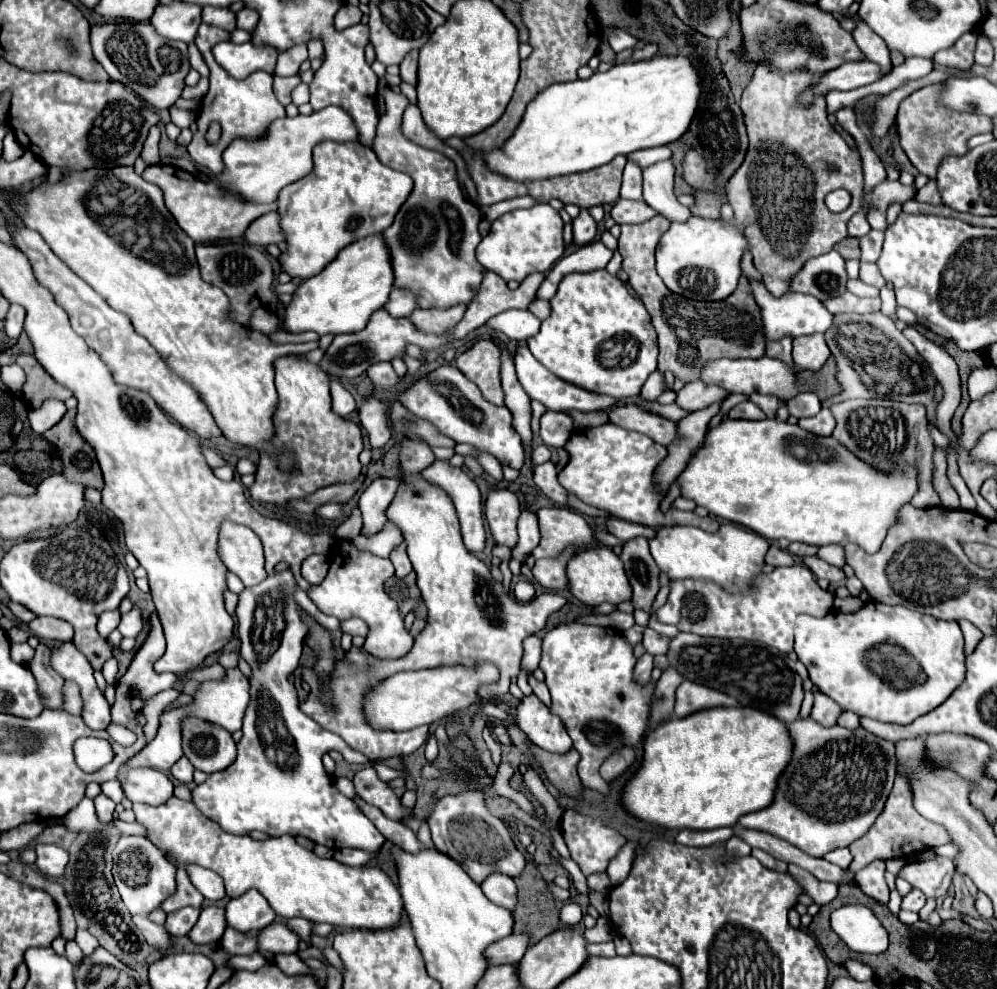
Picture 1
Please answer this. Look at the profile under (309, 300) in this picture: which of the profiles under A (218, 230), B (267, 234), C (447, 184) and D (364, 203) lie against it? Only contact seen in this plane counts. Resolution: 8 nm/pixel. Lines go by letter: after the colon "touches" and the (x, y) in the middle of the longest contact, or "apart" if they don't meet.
A: apart
B: apart
C: touches (389, 259)
D: touches (340, 251)

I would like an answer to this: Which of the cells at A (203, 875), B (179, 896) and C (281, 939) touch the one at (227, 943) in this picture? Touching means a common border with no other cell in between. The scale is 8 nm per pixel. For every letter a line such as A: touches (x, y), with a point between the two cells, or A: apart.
A: apart
B: apart
C: touches (256, 943)

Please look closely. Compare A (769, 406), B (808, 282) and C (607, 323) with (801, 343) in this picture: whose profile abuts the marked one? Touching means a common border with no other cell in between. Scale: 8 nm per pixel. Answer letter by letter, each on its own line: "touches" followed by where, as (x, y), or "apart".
A: apart
B: apart
C: apart

